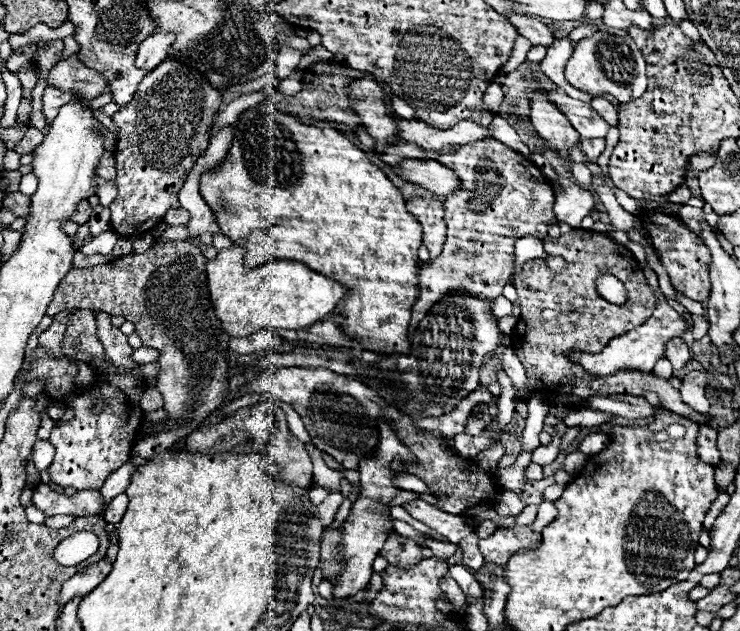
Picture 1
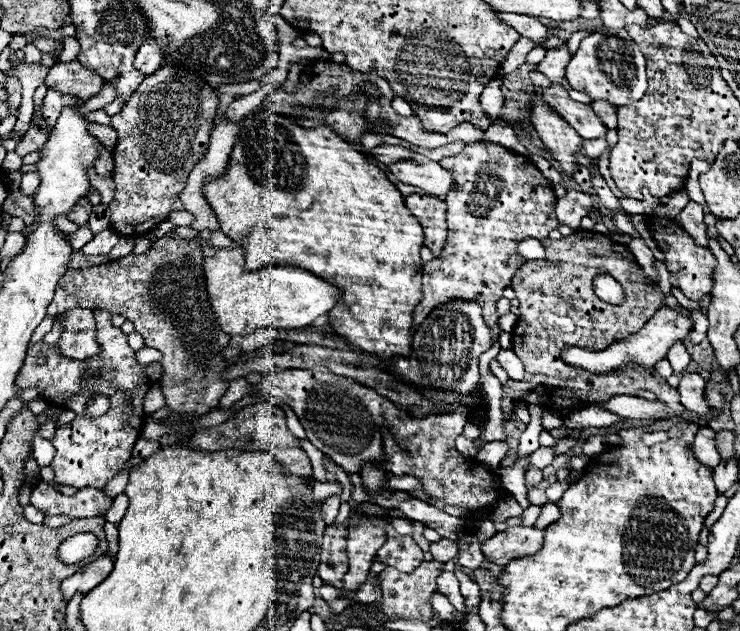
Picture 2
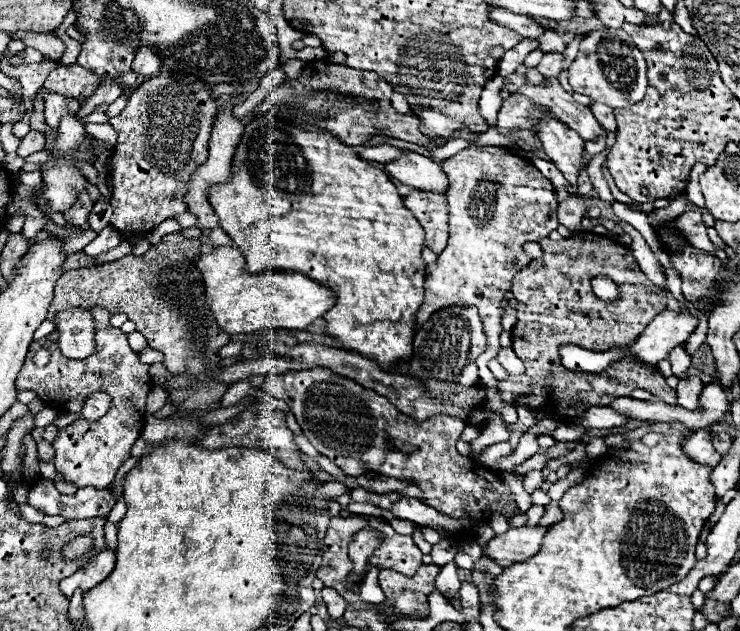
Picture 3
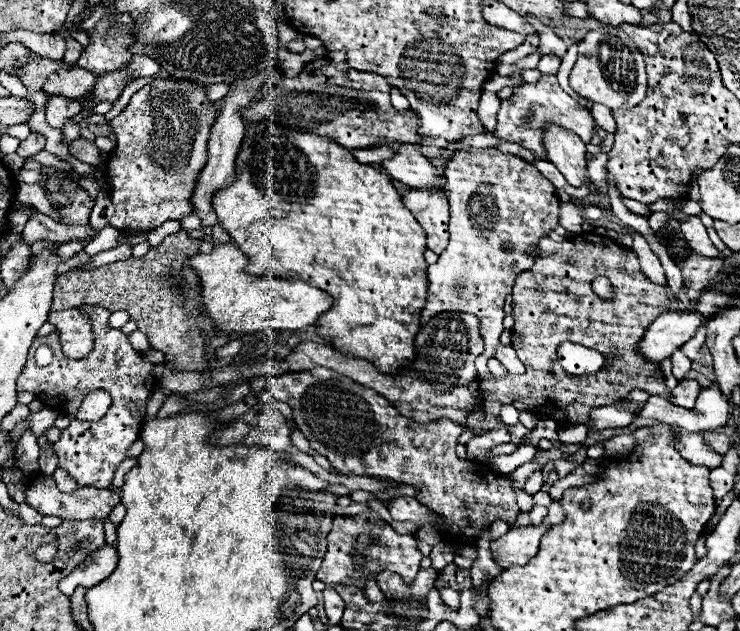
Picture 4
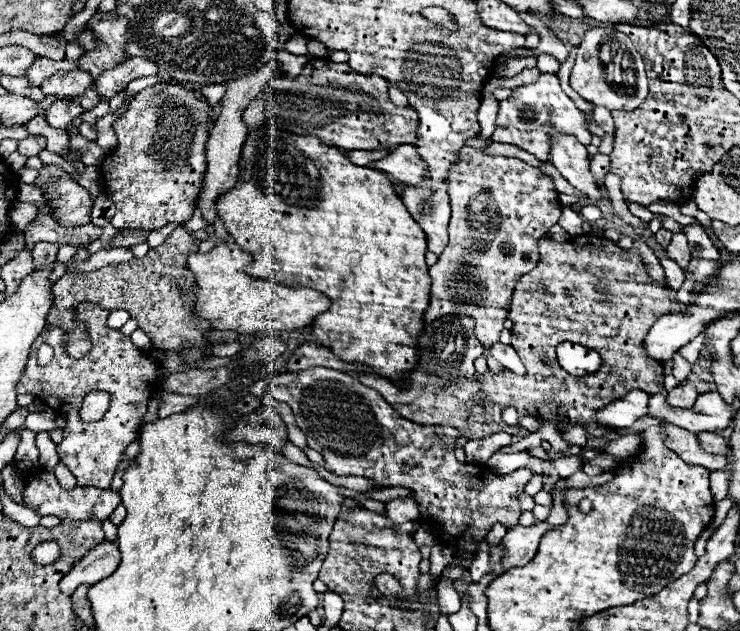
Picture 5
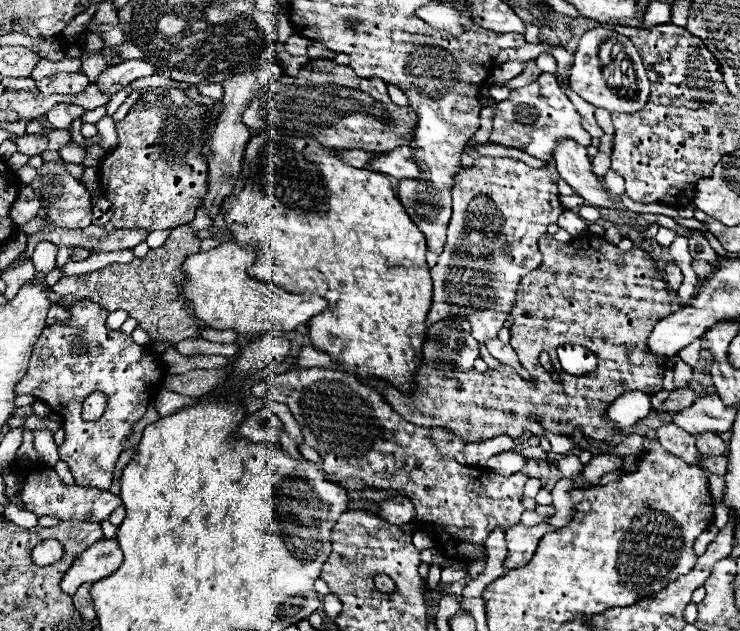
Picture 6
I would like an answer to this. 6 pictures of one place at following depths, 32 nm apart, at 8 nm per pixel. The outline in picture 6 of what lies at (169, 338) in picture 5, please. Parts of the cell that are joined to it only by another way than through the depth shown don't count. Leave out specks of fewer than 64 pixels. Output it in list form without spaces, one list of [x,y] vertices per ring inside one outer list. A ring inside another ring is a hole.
[[[178,226],[170,232],[164,246],[150,250],[144,258],[134,258],[130,264],[110,264],[102,270],[80,274],[80,276],[62,276],[52,290],[62,298],[62,306],[72,304],[72,300],[94,300],[108,312],[126,310],[130,318],[136,318],[138,324],[152,336],[154,340],[166,340],[176,346],[180,340],[190,336],[200,336],[200,326],[204,324],[194,316],[194,310],[188,302],[176,298],[178,286],[182,284],[182,262],[190,254],[200,252],[202,240],[198,232],[190,226]]]

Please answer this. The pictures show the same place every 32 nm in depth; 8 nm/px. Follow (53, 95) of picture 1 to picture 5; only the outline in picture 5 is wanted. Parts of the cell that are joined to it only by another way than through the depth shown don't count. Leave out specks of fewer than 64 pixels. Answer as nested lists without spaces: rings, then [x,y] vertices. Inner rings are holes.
[[[58,100],[58,102],[52,104],[52,108],[46,110],[46,120],[48,120],[48,124],[50,124],[52,128],[62,128],[62,130],[66,130],[66,128],[72,124],[72,120],[74,120],[76,116],[80,116],[82,112],[84,112],[82,106],[70,104],[68,100]]]

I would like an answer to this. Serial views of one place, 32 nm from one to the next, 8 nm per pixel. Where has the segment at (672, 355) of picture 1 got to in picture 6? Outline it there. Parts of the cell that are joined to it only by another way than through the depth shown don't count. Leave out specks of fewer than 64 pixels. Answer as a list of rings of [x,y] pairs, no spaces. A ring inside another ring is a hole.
[[[678,360],[678,364],[674,366],[674,388],[672,390],[686,388],[690,384],[690,378],[692,378],[692,368],[684,364],[682,360]]]

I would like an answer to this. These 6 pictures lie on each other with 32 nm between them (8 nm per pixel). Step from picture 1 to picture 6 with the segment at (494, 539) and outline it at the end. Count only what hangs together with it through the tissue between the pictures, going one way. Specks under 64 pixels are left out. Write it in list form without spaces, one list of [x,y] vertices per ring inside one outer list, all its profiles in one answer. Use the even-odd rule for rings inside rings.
[[[516,524],[512,528],[506,528],[506,544],[508,544],[508,556],[504,560],[504,568],[514,570],[522,568],[530,562],[532,554],[536,552],[538,542],[546,532],[556,532],[558,528],[552,524],[538,524],[538,526],[524,526]]]

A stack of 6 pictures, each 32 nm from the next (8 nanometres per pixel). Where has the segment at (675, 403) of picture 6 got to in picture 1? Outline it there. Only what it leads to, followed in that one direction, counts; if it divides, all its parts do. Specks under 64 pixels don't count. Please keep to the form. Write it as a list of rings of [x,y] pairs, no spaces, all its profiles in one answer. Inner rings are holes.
[[[690,372],[682,378],[682,402],[700,414],[704,414],[704,390],[708,378],[712,378],[712,372]]]

